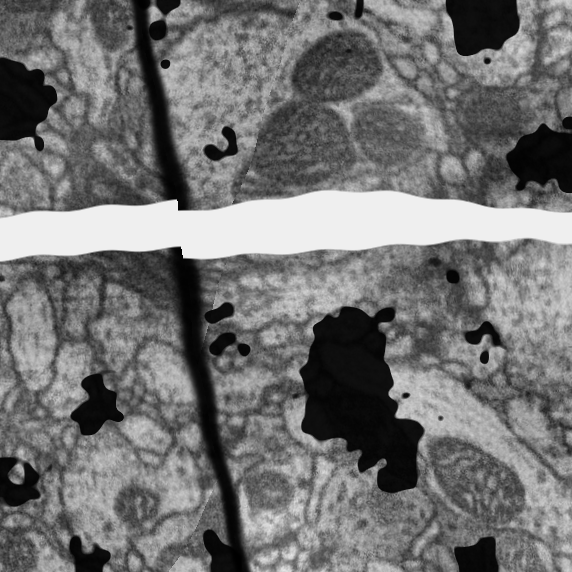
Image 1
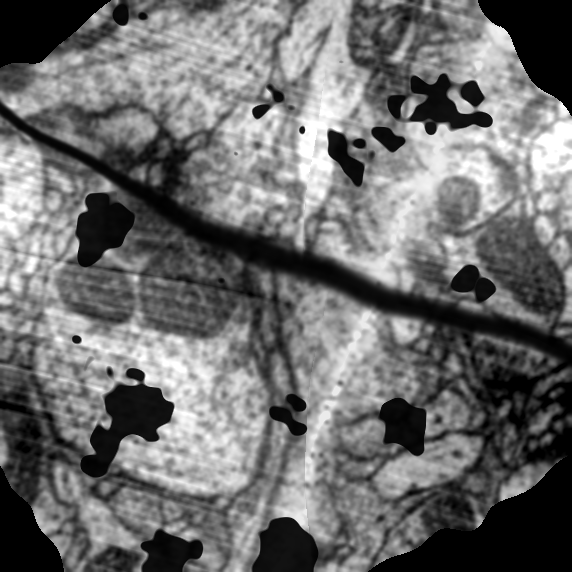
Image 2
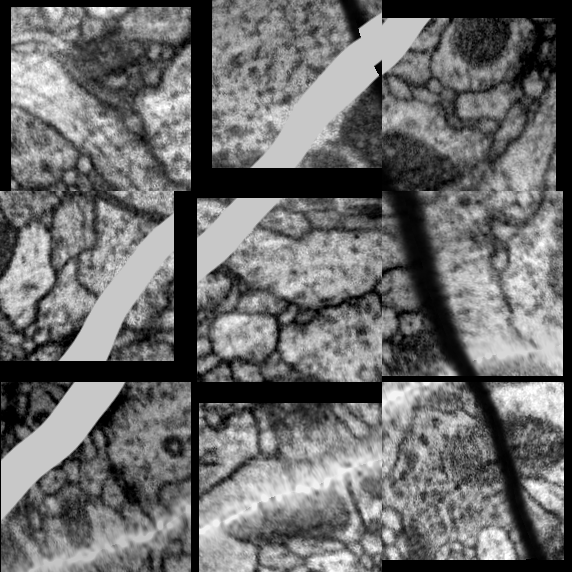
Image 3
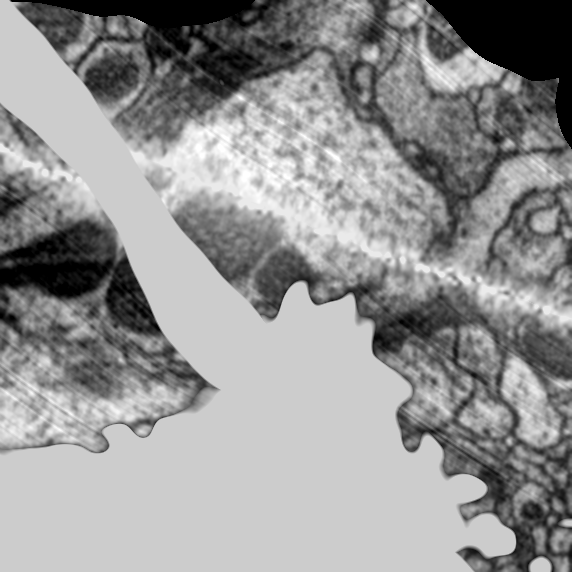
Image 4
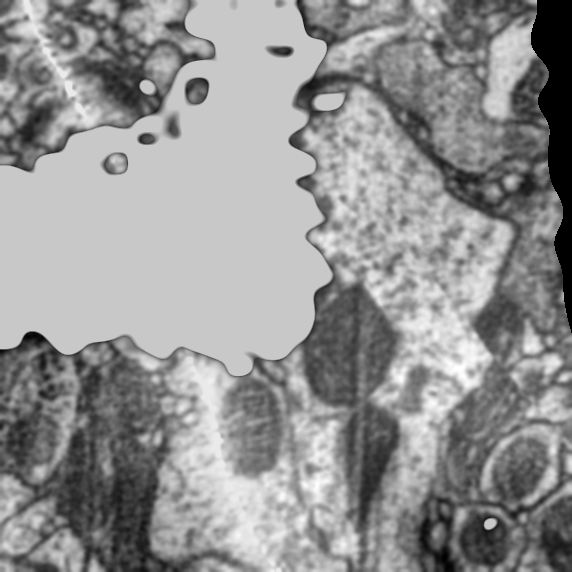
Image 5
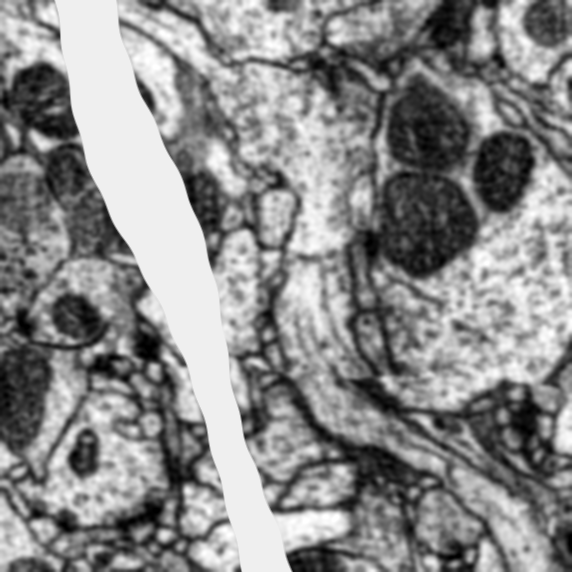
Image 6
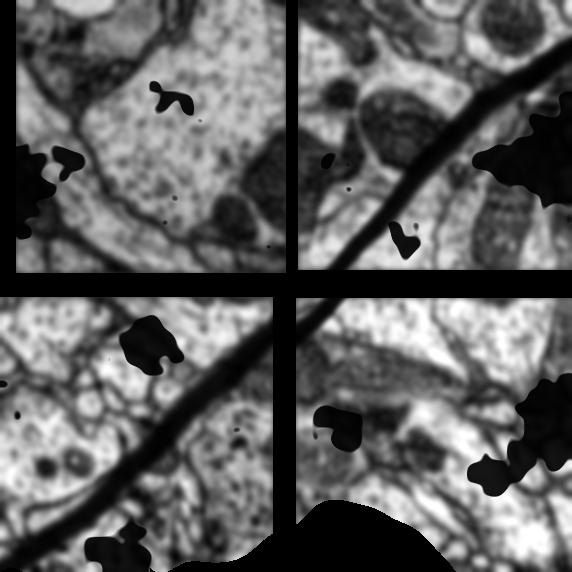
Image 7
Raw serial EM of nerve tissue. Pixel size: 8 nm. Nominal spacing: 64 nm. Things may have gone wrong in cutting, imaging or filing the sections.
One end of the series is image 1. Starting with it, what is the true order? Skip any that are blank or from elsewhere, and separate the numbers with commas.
1, 2, 6, 3, 7, 4, 5

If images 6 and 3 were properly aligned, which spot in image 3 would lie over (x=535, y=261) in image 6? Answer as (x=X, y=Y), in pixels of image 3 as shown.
(x=312, y=3)

